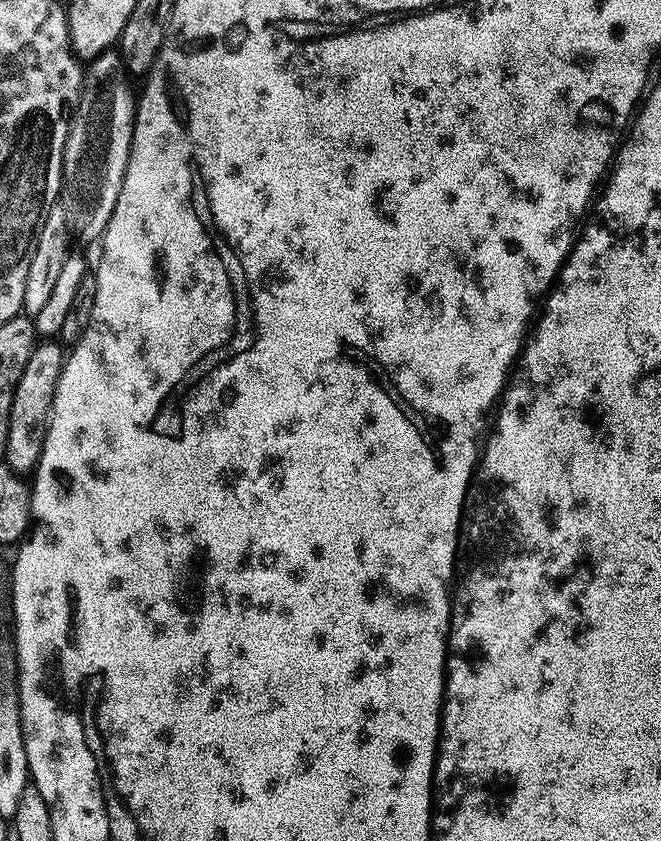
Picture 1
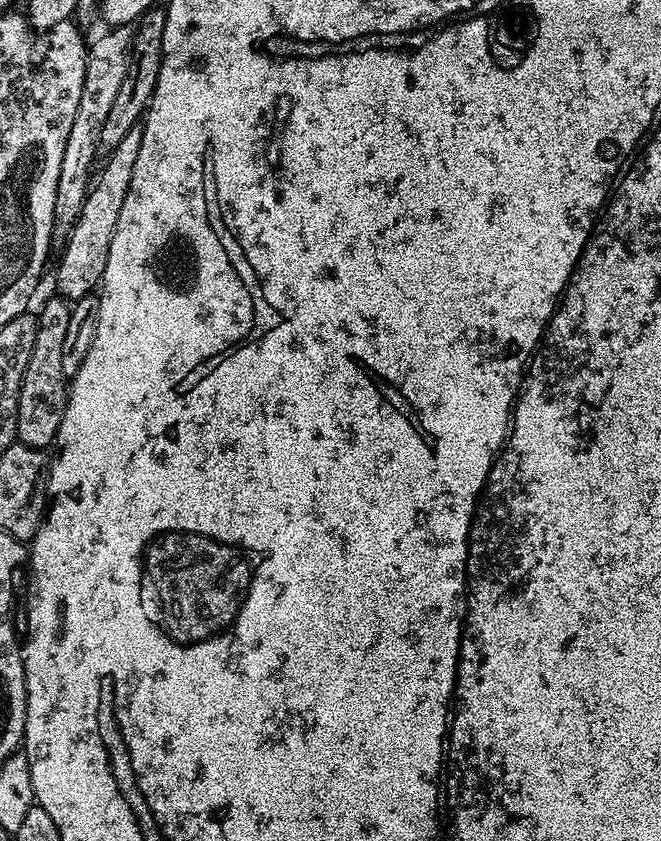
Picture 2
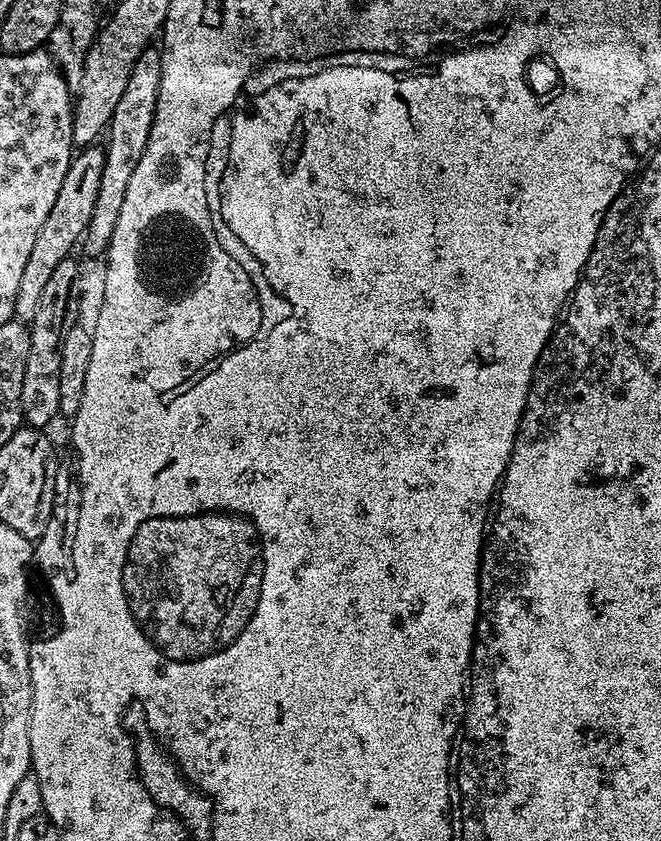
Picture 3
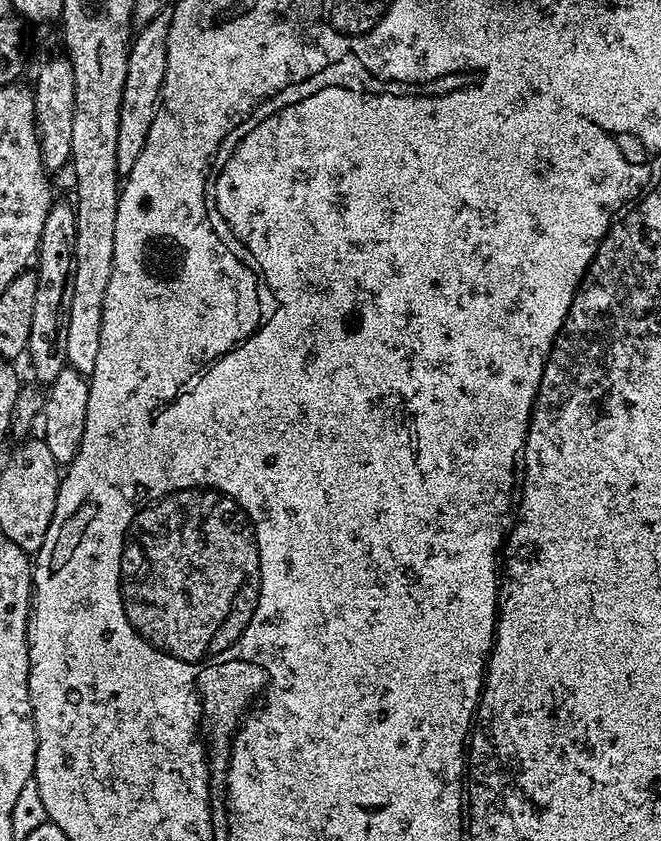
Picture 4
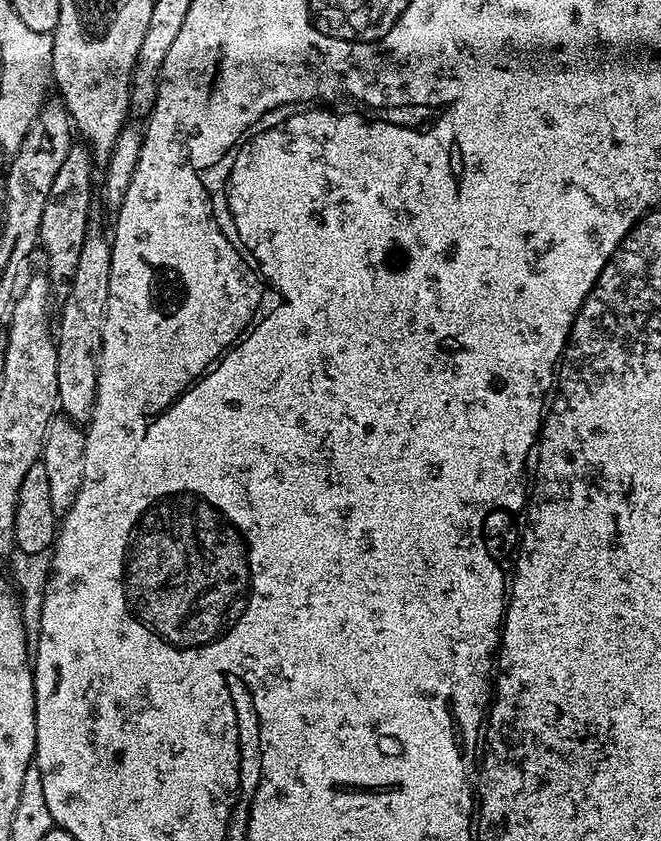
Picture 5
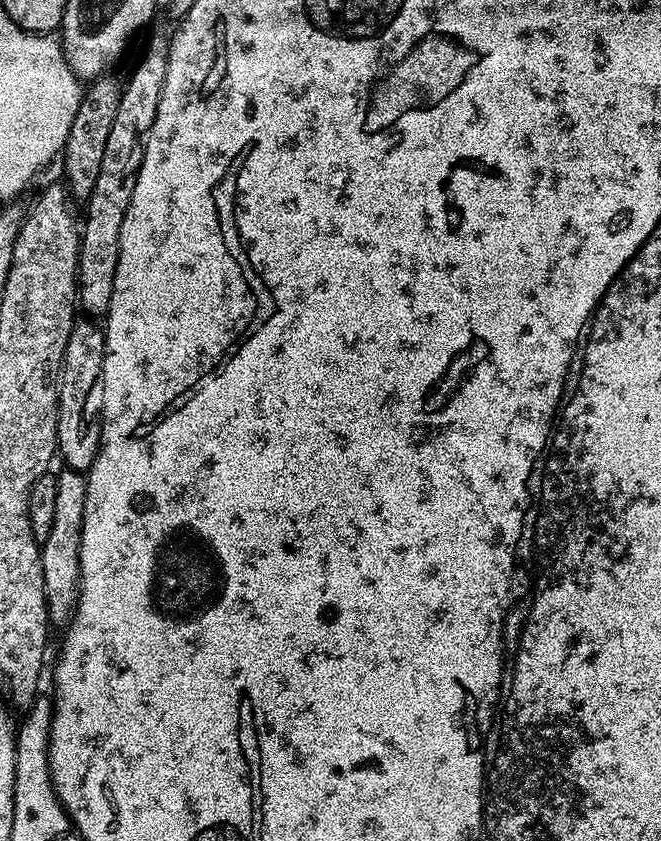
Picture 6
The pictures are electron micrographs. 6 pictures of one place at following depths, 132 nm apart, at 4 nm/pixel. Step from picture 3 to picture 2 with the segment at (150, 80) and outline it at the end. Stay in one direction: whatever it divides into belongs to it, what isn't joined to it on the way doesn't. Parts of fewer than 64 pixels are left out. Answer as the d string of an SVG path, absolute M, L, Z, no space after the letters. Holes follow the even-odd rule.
M137 126L122 138L122 142L118 142L118 146L114 146L112 152L107 153L104 169L95 173L88 193L84 195L82 210L63 241L64 253L56 268L55 291L69 302L93 295L104 279L106 258L110 258L110 242L118 226L118 214L122 214L122 202L126 202L126 190L130 190L130 178L134 178L134 162L141 147L142 127Z

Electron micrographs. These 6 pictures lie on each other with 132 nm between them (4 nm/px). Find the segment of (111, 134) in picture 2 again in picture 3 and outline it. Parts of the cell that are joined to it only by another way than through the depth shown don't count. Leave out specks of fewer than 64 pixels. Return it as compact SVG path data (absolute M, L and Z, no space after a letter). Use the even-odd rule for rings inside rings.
M84 146L73 155L66 170L66 178L62 178L62 186L58 189L58 198L54 198L54 207L50 209L50 214L46 214L46 222L42 222L38 238L34 238L30 258L26 258L26 267L22 270L21 281L18 282L15 315L21 321L30 322L34 318L34 310L38 310L38 298L42 298L42 289L54 275L54 269L69 259L73 255L72 251L83 241L84 233L90 226L90 214L94 214L94 201L98 198L103 165L103 147Z

